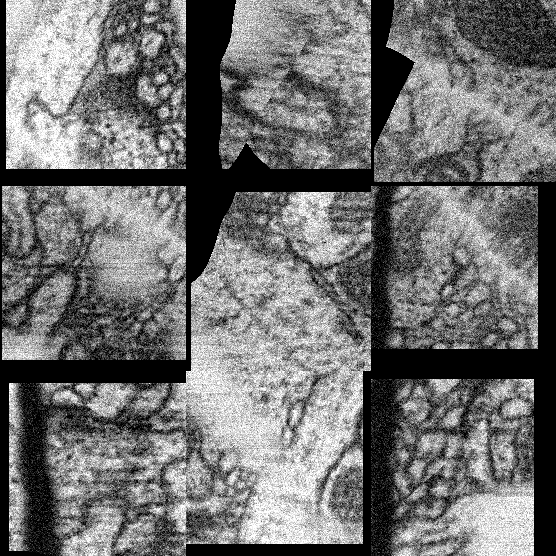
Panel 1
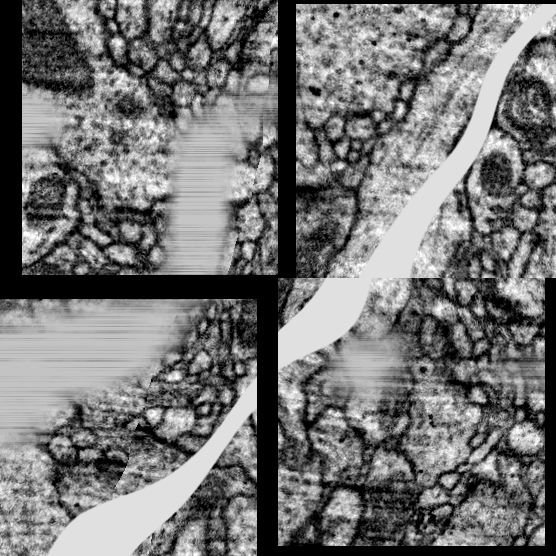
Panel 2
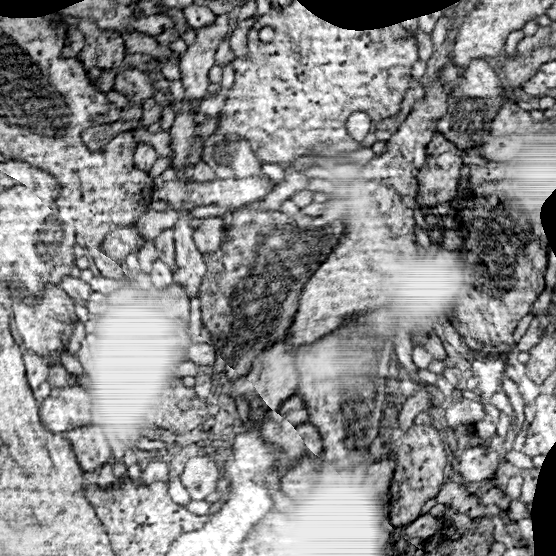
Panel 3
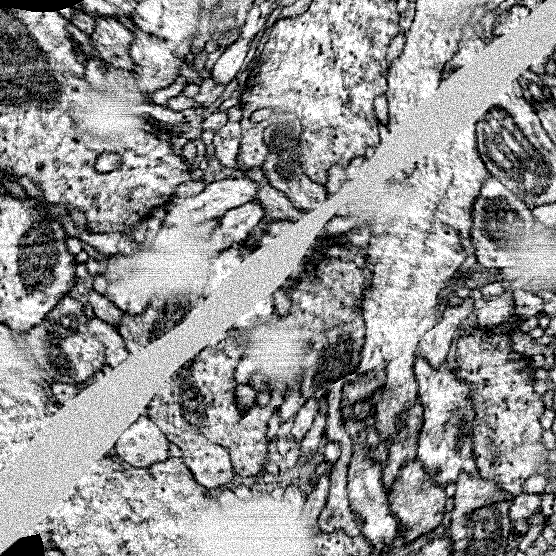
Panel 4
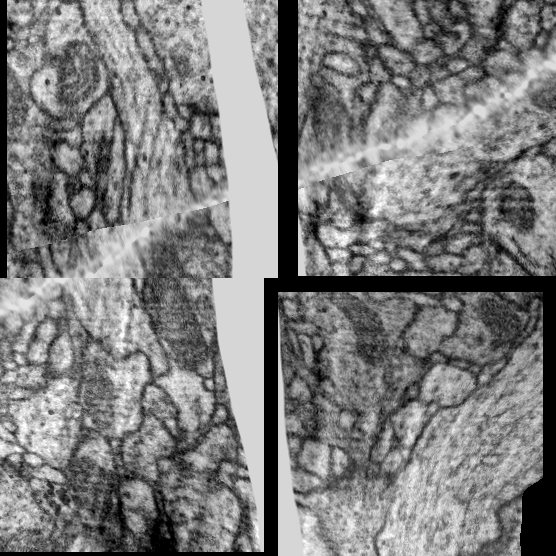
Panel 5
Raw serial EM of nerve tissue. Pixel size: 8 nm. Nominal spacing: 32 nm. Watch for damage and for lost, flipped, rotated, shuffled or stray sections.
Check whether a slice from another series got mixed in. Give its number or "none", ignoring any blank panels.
none

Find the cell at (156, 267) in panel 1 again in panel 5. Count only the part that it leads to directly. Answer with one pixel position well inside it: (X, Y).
(43, 472)

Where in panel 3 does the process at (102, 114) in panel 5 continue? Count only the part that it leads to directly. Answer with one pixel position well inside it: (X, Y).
(438, 179)

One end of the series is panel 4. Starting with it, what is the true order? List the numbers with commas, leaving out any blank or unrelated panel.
4, 1, 2, 5, 3

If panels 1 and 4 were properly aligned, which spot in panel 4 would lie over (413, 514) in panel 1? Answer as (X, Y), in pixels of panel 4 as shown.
(179, 195)

